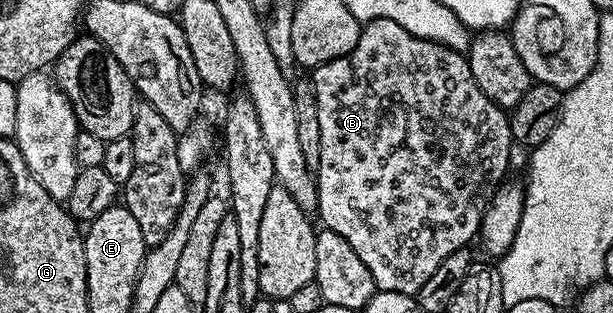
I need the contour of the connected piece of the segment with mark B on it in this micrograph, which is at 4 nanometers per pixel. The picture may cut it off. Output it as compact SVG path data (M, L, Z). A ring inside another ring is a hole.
M394 19L367 22L360 30L354 51L311 70L310 80L318 103L318 131L322 131L322 155L314 176L318 191L318 217L324 220L323 228L334 230L342 235L342 239L346 239L346 243L350 243L350 247L354 247L358 259L362 259L362 263L370 267L370 275L374 275L374 283L379 292L414 295L422 287L422 283L426 283L426 279L430 279L430 275L434 275L434 271L442 267L442 259L446 259L446 255L454 255L454 251L471 246L471 241L479 234L486 207L505 180L504 173L509 172L508 160L514 144L509 114L482 93L482 89L474 81L465 54L410 35L410 31L406 31L406 27L398 27Z

